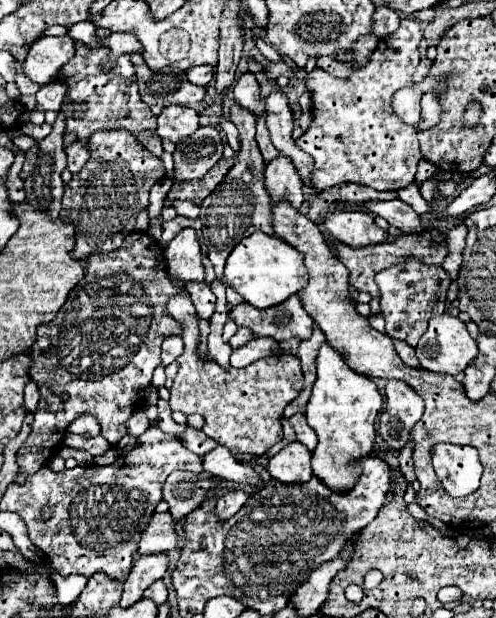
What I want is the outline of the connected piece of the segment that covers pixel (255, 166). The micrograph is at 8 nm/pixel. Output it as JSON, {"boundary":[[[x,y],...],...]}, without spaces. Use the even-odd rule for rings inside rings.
{"boundary":[[[238,104],[232,106],[230,118],[234,126],[240,132],[240,142],[242,150],[236,156],[236,164],[228,172],[228,176],[218,184],[218,188],[200,204],[200,220],[202,220],[202,236],[204,244],[210,250],[208,258],[214,264],[216,278],[222,280],[224,272],[224,262],[228,258],[228,252],[240,242],[240,238],[246,238],[248,234],[254,234],[256,230],[262,230],[268,236],[274,236],[272,230],[272,204],[270,196],[264,186],[264,160],[258,150],[258,144],[254,140],[256,134],[256,118]]]}

